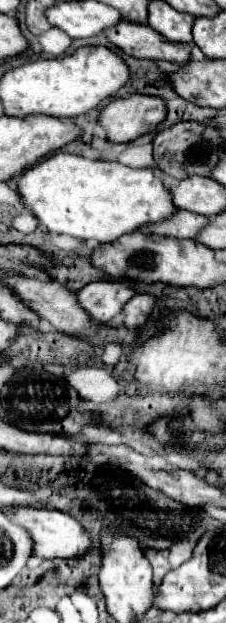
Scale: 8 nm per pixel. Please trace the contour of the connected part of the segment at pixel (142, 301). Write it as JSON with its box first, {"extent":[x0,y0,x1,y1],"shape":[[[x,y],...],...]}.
{"extent":[123,295,157,327],"shape":[[[135,295],[123,309],[127,327],[141,327],[153,319],[153,311],[157,309],[155,295]]]}

